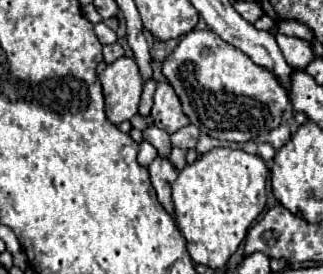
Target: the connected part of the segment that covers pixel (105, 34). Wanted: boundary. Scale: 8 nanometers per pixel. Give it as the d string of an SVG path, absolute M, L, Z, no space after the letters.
M105 22L95 24L95 34L97 34L97 38L99 38L101 44L115 44L115 42L117 42L115 32L113 32Z

